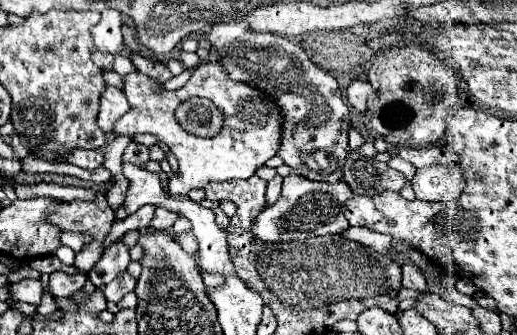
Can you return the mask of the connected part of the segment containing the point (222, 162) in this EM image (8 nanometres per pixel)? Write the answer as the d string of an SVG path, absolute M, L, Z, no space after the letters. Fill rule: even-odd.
M220 62L198 64L192 70L192 78L177 90L162 90L156 80L142 76L140 72L124 76L122 82L122 92L130 102L130 110L122 116L122 120L114 124L112 132L116 136L134 136L144 132L154 134L172 150L180 164L180 174L172 176L172 180L168 182L170 194L188 194L192 188L204 188L208 182L250 178L280 148L284 118L278 104L258 88L250 88L244 82L234 82ZM194 96L212 100L214 106L224 114L224 126L214 138L190 136L174 118L176 106Z

